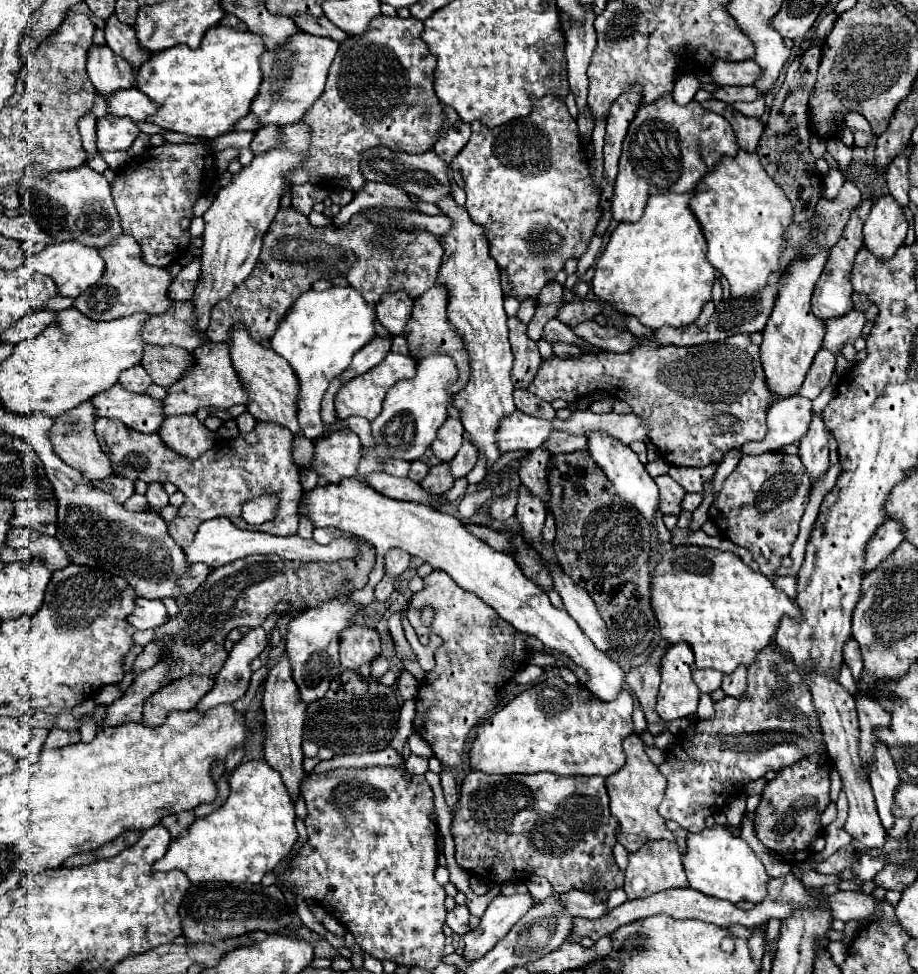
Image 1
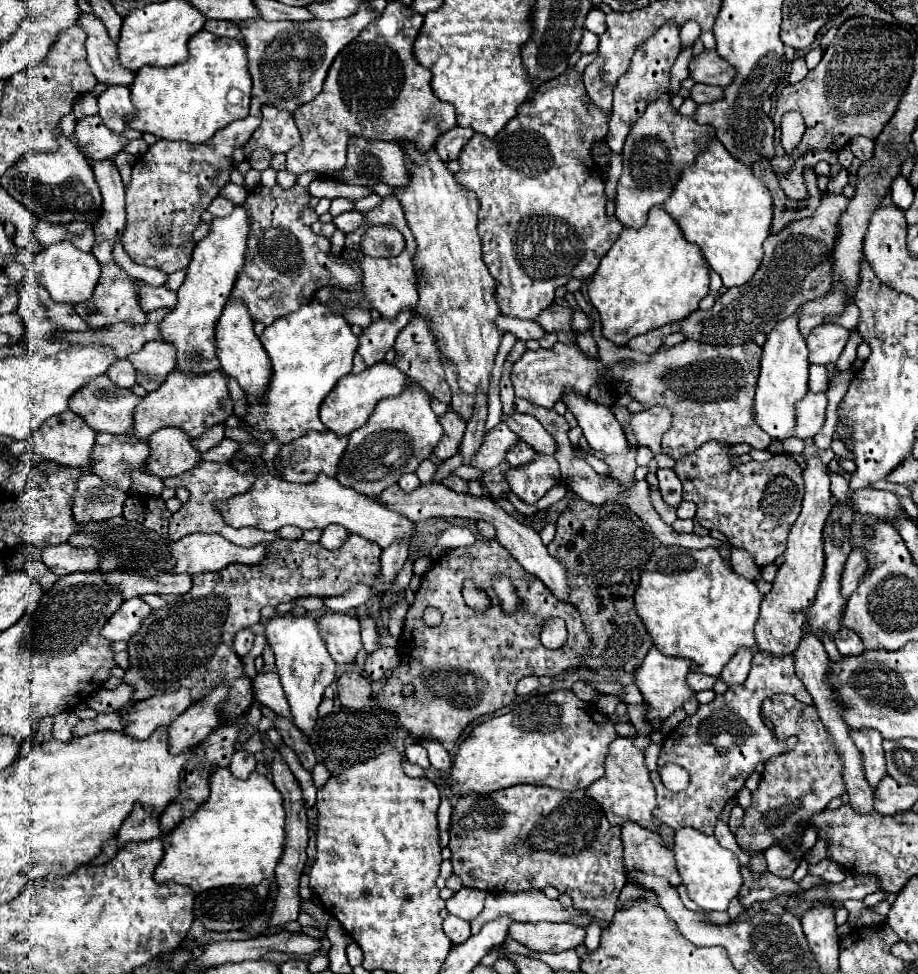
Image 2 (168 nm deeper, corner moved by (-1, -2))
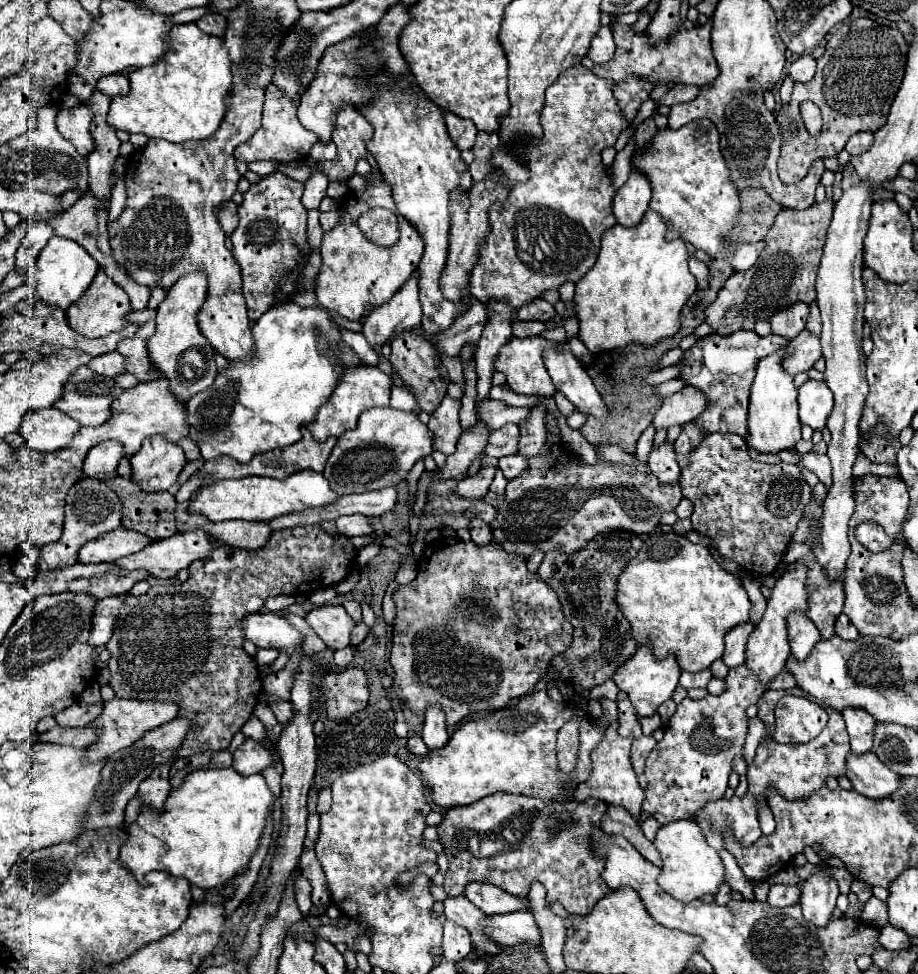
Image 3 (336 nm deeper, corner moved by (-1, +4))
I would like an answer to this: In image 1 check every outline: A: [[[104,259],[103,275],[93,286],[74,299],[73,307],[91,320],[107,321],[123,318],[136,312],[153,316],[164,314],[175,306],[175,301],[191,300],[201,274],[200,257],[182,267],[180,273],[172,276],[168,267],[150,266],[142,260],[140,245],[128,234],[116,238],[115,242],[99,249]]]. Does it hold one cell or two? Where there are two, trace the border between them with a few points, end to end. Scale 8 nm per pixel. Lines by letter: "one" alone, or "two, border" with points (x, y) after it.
A: two, border (175, 276), (168, 288), (168, 295), (174, 301)

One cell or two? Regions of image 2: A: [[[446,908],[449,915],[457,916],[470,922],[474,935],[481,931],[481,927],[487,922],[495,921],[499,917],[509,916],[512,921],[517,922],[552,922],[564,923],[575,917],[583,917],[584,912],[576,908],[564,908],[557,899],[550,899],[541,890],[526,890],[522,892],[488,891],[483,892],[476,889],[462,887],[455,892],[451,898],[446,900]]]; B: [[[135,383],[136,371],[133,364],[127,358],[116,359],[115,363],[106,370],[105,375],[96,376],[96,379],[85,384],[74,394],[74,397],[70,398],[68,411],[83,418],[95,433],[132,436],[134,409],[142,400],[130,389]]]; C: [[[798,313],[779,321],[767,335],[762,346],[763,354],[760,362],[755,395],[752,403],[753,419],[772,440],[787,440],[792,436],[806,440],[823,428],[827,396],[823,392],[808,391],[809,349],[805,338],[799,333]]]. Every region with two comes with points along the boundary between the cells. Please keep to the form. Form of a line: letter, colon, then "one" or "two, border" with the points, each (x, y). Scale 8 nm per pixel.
A: two, border (488, 892), (484, 897), (483, 908), (470, 922)
B: two, border (105, 375), (117, 386), (129, 389)
C: two, border (808, 391), (795, 405), (793, 435)

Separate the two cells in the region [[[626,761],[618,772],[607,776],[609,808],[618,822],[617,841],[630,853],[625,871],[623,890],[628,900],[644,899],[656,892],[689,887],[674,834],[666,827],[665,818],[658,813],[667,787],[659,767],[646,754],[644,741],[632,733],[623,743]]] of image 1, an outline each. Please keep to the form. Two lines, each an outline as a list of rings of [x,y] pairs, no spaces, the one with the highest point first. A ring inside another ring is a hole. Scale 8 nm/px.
[[[632,733],[628,736],[624,740],[623,750],[626,757],[624,766],[606,779],[610,812],[618,822],[617,841],[629,853],[634,853],[647,842],[656,840],[676,843],[674,834],[666,827],[667,820],[658,813],[667,787],[666,777],[663,777],[659,767],[646,754],[646,746],[639,735]]]
[[[656,840],[642,845],[640,850],[630,853],[628,868],[625,871],[623,890],[628,900],[644,899],[656,892],[672,888],[689,887],[682,862],[683,855],[676,843],[667,840]]]

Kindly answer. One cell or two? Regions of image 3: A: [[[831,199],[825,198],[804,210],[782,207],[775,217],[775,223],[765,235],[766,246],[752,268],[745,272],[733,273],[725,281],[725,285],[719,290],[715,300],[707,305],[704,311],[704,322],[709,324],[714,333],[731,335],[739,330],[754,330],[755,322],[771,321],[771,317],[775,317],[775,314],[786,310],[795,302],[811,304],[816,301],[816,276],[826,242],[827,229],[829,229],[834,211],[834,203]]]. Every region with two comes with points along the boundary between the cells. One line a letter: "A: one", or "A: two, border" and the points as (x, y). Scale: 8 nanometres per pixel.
A: one

